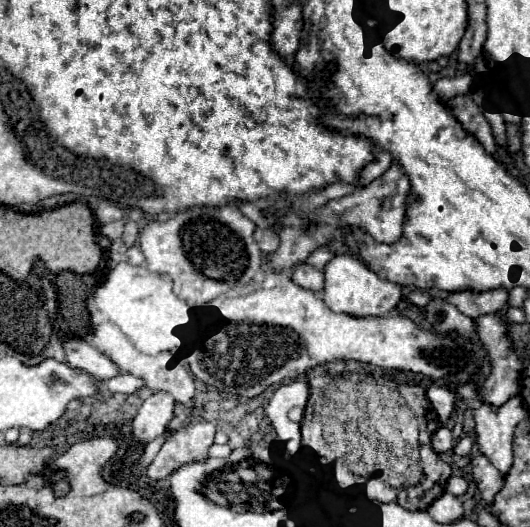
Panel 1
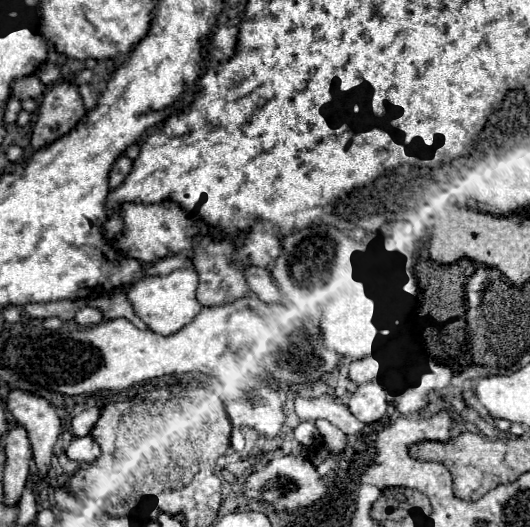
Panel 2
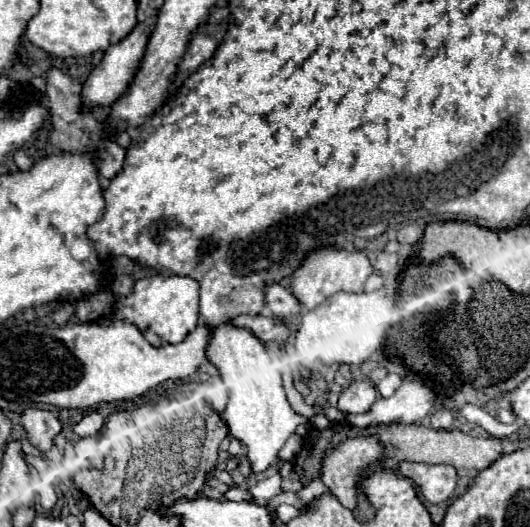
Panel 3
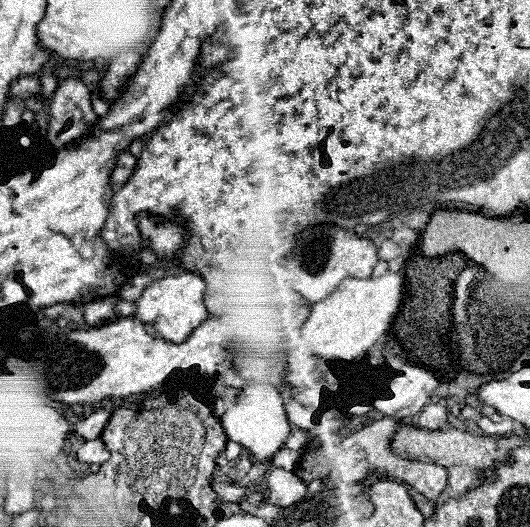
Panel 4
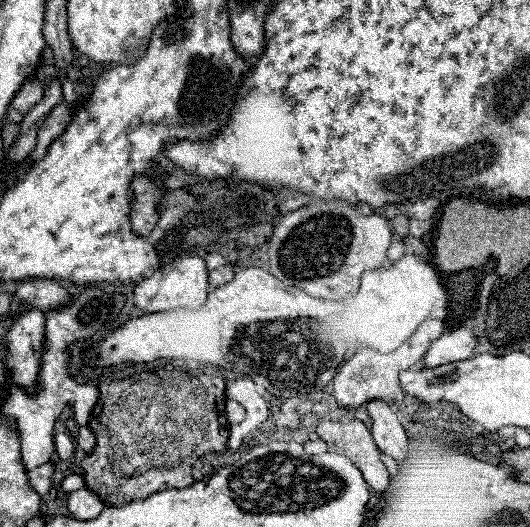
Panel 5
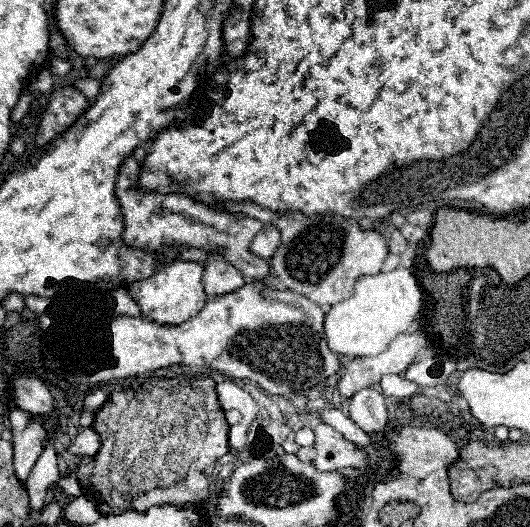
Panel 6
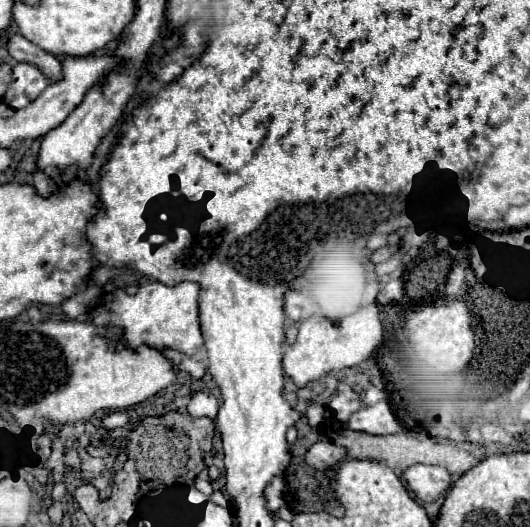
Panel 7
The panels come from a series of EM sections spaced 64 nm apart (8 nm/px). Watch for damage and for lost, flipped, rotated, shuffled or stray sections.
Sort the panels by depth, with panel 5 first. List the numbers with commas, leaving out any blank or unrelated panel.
5, 1, 6, 2, 4, 3, 7

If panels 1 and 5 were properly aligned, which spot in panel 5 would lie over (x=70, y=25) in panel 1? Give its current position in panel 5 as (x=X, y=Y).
(x=459, y=25)

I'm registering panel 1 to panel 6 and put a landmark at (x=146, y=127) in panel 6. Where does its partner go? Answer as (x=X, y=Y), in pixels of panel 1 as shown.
(x=383, y=127)

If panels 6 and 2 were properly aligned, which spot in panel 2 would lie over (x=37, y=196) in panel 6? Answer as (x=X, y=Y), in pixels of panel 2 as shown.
(x=32, y=200)

